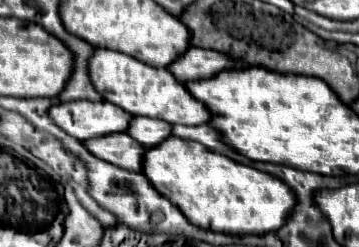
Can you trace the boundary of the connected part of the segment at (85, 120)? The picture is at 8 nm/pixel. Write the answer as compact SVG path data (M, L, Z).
M107 101L61 103L51 107L49 115L61 129L81 141L111 133L125 133L129 127L129 119L133 119L133 115L121 111L121 107L113 107Z

